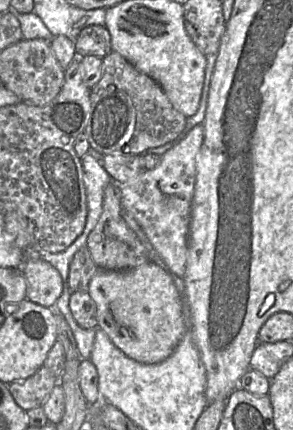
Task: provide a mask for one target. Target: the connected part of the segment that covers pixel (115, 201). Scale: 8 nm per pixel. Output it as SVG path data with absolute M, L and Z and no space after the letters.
M111 181L105 187L102 214L87 237L86 246L99 270L123 271L149 261L145 247L122 217L121 186Z

